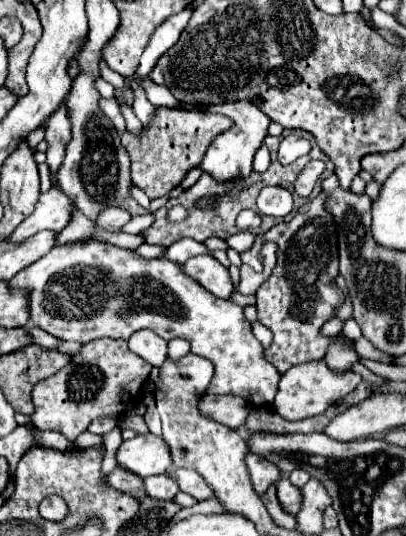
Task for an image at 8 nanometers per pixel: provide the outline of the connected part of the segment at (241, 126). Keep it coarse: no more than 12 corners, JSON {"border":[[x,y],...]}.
{"border":[[252,102],[210,104],[234,128],[216,136],[200,168],[228,182],[252,172],[272,120]]}

